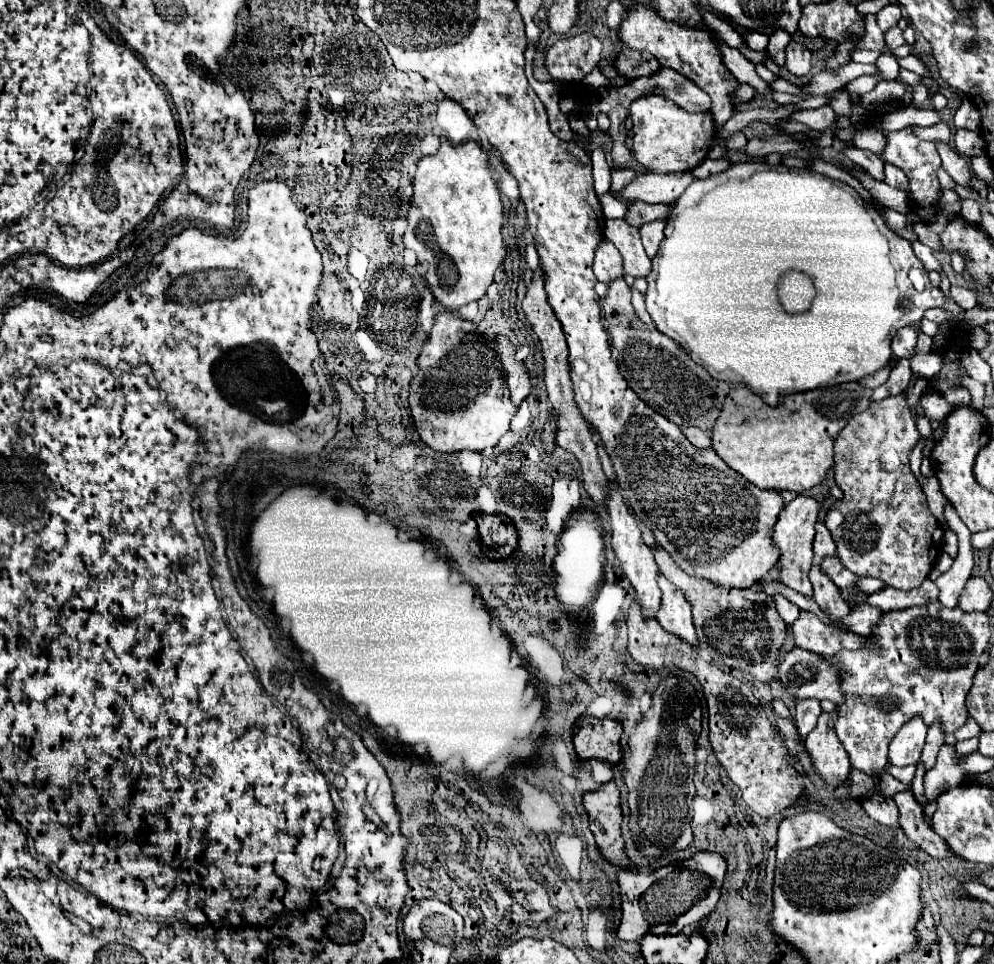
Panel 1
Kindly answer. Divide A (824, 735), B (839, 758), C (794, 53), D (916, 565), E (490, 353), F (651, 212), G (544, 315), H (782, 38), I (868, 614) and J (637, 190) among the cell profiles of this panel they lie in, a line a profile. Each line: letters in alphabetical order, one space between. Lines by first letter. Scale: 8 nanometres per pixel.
A B
C
D
E
F
G
H
I
J

